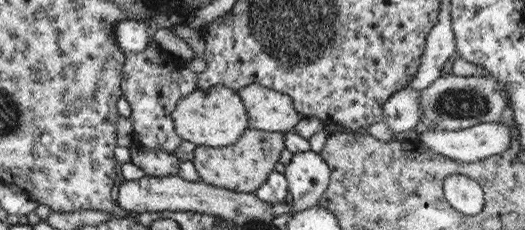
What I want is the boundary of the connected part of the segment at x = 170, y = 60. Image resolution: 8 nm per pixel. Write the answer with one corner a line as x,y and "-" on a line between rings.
150,38
150,44
142,51
125,55
120,88
130,105
129,121
135,145
144,149
162,149
172,153
180,144
181,138
174,132
171,113
178,99
198,88
196,74
184,66
175,55
156,46

